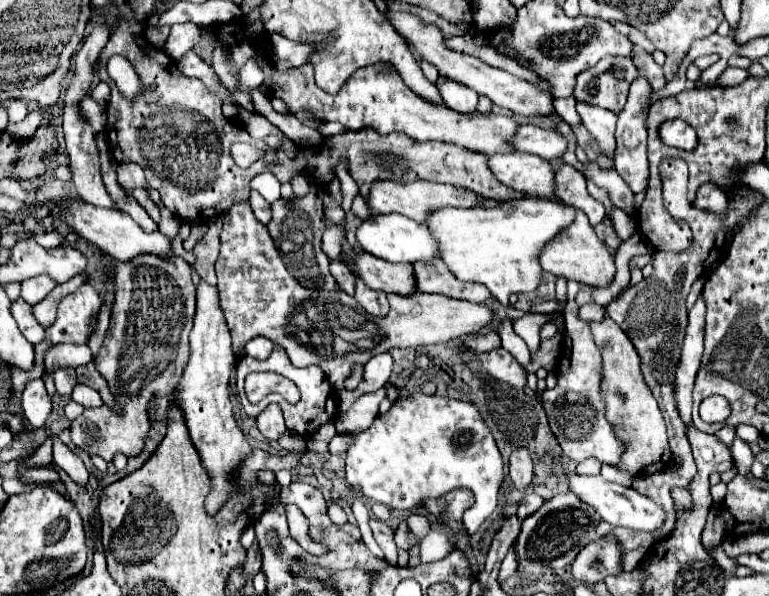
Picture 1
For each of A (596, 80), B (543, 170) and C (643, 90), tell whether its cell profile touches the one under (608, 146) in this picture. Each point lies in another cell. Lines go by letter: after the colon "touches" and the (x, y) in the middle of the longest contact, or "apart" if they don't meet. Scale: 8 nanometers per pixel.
A: touches (598, 106)
B: apart
C: touches (615, 136)

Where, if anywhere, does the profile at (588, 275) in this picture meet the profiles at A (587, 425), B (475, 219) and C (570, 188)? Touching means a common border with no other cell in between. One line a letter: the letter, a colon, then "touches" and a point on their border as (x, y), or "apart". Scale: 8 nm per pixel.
A: touches (576, 281)
B: touches (553, 237)
C: touches (585, 215)

